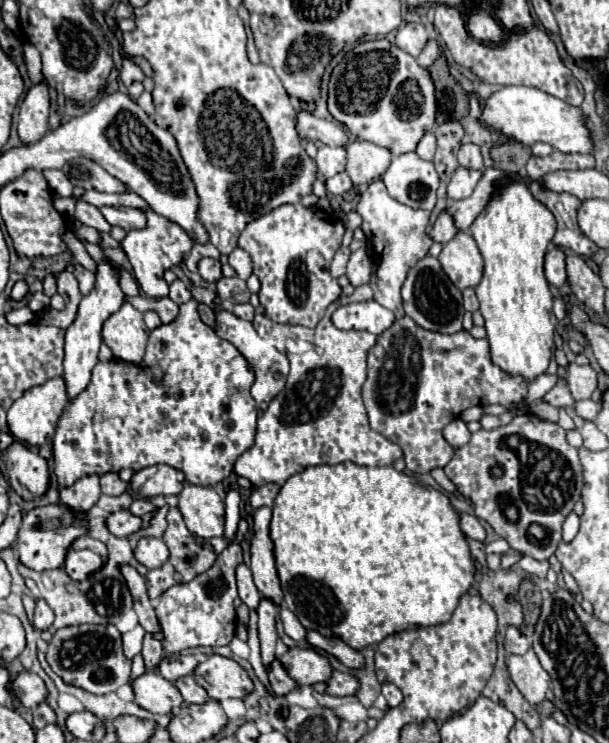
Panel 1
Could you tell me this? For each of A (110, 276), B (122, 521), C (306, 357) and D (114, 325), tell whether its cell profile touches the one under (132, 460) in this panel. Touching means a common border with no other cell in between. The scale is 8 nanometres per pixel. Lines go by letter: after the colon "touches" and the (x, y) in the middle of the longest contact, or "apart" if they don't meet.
A: touches (88, 383)
B: apart
C: touches (251, 446)
D: touches (134, 361)

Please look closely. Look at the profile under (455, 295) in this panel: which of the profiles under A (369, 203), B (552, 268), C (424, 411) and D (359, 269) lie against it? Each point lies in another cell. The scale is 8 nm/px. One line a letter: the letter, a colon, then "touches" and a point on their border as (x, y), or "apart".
A: touches (405, 280)
B: apart
C: touches (430, 329)
D: apart

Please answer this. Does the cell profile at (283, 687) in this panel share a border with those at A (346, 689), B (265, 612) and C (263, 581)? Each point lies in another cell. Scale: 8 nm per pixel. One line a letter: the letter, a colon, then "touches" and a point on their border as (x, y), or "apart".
A: apart
B: touches (271, 664)
C: apart

